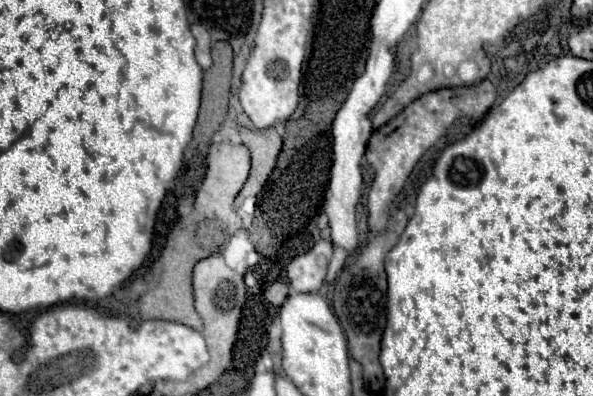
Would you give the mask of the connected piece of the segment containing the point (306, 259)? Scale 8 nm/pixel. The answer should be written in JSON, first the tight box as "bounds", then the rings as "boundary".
{"bounds":[287,240,333,292],"boundary":[[[319,240],[309,252],[293,258],[287,266],[287,276],[295,292],[315,292],[323,286],[327,266],[333,256],[333,244]]]}

